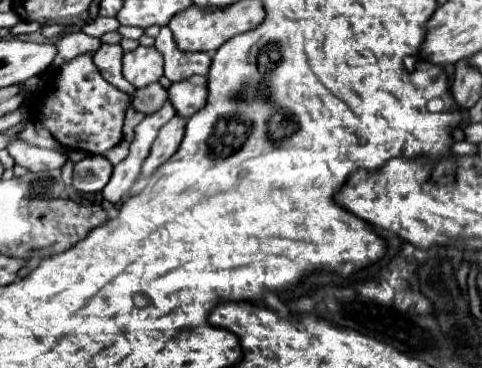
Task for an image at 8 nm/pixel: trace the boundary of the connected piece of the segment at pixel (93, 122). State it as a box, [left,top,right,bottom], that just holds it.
[32,53,126,155]

